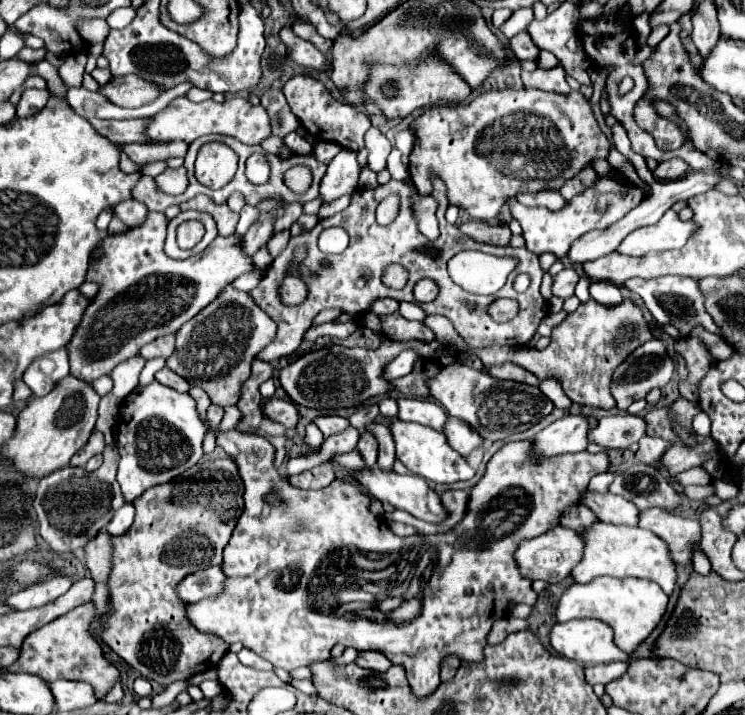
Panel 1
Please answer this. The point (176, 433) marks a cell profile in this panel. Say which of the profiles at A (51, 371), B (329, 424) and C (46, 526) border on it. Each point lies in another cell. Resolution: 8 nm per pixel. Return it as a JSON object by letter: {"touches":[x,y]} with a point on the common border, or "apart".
{"A":"apart","B":"apart","C":{"touches":[116,477]}}

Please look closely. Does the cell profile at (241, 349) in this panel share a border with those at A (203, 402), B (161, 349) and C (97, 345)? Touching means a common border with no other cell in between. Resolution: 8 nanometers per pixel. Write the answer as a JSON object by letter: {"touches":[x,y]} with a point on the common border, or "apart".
{"A":{"touches":[205,391]},"B":{"touches":[174,347]},"C":{"touches":[203,308]}}

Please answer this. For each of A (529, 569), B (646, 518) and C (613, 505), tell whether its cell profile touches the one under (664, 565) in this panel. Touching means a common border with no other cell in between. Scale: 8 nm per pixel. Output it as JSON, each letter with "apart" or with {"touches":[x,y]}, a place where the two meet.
{"A":{"touches":[583,552]},"B":{"touches":[662,540]},"C":{"touches":[617,524]}}

